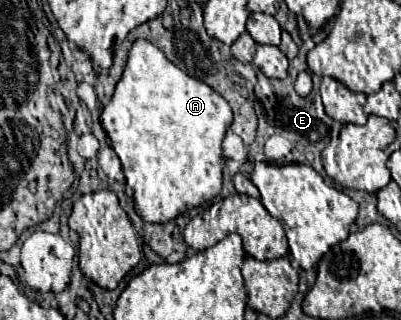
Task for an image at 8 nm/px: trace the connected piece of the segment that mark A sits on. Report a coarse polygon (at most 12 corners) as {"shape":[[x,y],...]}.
{"shape":[[133,43],[101,127],[135,211],[221,193],[231,107]]}

